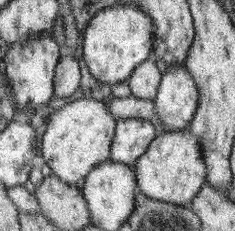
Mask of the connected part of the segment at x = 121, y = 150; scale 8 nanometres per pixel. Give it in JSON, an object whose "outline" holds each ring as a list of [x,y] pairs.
{"outline":[[[138,118],[120,119],[117,122],[110,158],[116,162],[134,165],[144,156],[158,134],[157,128],[150,121]]]}

